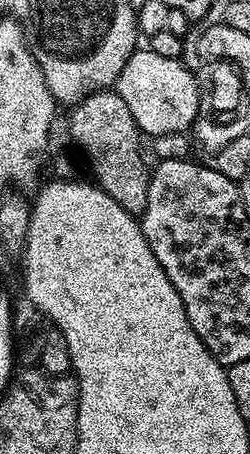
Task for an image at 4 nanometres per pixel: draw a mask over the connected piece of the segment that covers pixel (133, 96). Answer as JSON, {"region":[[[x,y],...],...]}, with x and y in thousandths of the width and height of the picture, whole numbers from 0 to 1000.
{"region":[[[552,106],[492,141],[492,159],[468,172],[468,209],[508,229],[568,297],[724,295],[784,271],[804,249],[804,200],[788,165],[740,148],[724,128],[672,128]]]}

